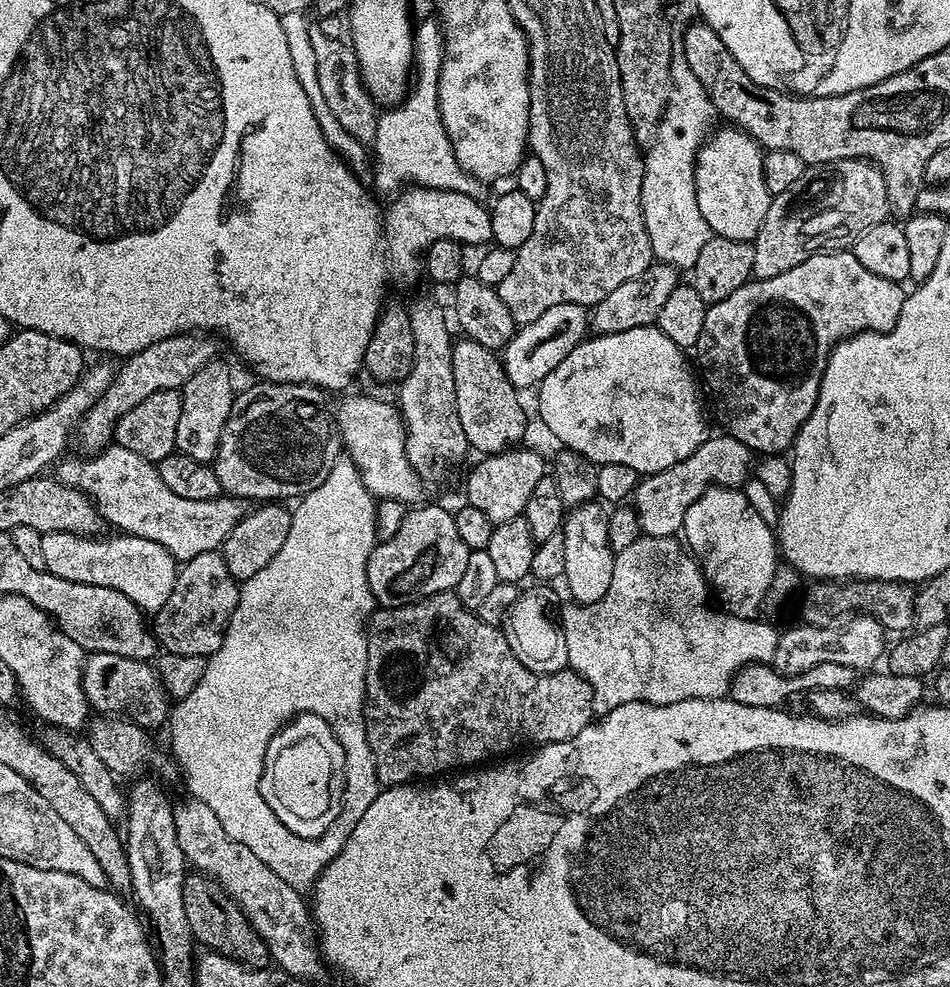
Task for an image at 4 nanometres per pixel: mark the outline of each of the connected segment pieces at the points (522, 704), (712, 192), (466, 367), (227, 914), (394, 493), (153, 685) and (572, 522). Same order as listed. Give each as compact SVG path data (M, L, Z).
M455 591L439 592L421 600L415 600L413 604L403 604L397 608L377 607L368 617L366 635L368 649L366 650L366 682L364 683L364 725L366 726L368 745L374 758L376 777L382 786L411 784L423 781L425 778L439 777L436 776L439 772L452 774L465 766L480 766L493 758L503 757L508 754L503 754L503 752L508 752L511 748L520 748L523 744L539 746L554 742L566 742L593 721L596 711L593 706L593 690L588 682L582 679L577 672L571 670L556 673L534 673L527 669L511 652L503 631L497 625L482 622L480 615L473 609L466 608L457 598Z
M723 127L713 131L696 155L694 186L698 210L702 218L706 218L706 226L710 226L712 235L751 242L762 226L762 218L766 218L773 197L766 190L766 178L762 178L764 152L742 129Z
M467 338L457 339L452 352L458 417L469 449L491 454L517 447L524 436L524 408L520 405L521 393L509 382L501 357Z
M197 871L185 875L182 906L186 910L186 922L197 945L205 944L203 947L207 951L222 954L247 968L266 968L272 964L272 955L268 953L266 942L262 942L258 930L254 930L238 902L234 902L234 898L230 898L230 894L226 894L226 890L222 890L222 886L211 876Z
M348 396L337 408L335 405L334 419L343 451L354 462L362 482L372 491L373 497L400 500L405 506L425 499L425 485L407 460L404 419L395 403L387 404L372 396Z
M93 652L85 659L82 686L89 709L100 714L123 714L133 724L153 730L170 716L170 697L160 685L156 669L147 660L122 658L122 654Z
M600 502L583 504L571 509L565 515L562 531L566 542L566 566L562 577L568 583L568 592L577 604L593 604L610 590L610 578L614 574L616 553L612 551L607 538L609 513Z

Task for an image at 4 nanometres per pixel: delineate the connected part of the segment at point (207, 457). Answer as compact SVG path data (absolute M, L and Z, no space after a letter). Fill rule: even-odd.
M217 358L202 366L202 370L198 370L198 374L185 383L180 392L182 414L178 417L176 452L203 464L215 461L224 423L229 420L232 402L238 395L238 388L232 385L232 372L222 360Z

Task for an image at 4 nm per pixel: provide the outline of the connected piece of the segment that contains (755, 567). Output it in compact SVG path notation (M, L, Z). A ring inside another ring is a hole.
M719 486L705 488L698 502L686 510L682 540L700 565L711 591L720 595L723 611L738 618L757 619L778 567L778 537L773 525L764 522L750 506L743 491Z

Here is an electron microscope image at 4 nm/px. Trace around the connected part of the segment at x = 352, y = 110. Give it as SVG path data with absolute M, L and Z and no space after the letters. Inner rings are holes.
M309 23L308 29L310 30L310 47L314 50L314 63L318 69L318 86L322 90L322 98L326 98L329 110L349 134L365 146L371 145L376 133L378 105L362 82L356 51L352 49L351 43L335 40L322 34L319 23Z

